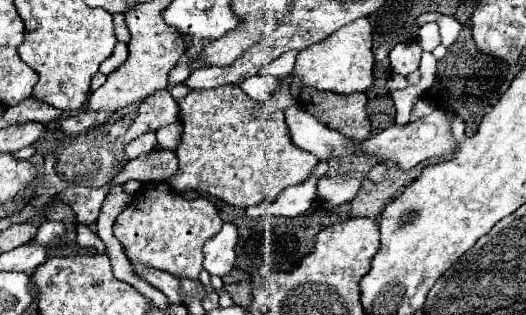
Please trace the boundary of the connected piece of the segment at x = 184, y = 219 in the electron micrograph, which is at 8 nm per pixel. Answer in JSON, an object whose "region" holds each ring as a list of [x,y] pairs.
{"region":[[[161,181],[143,183],[139,187],[131,203],[121,211],[121,215],[117,215],[113,233],[121,241],[131,263],[143,263],[175,277],[195,281],[203,271],[203,245],[211,239],[211,235],[219,233],[219,227],[223,227],[223,221],[211,201],[205,197],[185,199]]]}

